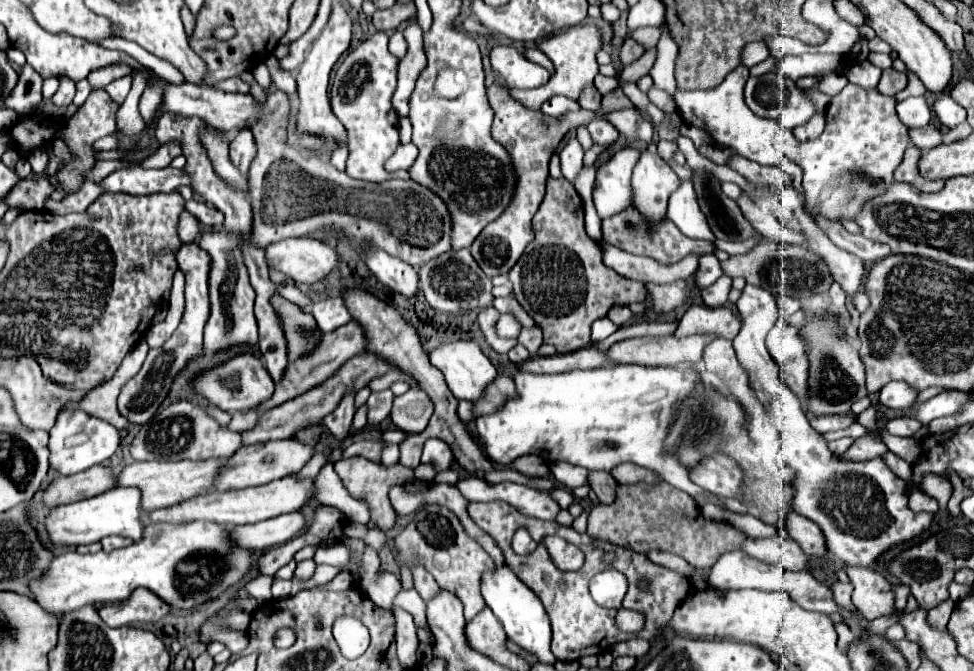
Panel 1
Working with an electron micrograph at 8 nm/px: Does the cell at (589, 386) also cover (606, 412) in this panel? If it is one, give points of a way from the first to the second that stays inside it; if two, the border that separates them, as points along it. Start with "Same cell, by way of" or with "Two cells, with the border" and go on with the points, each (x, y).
Same cell, by way of (597, 401)

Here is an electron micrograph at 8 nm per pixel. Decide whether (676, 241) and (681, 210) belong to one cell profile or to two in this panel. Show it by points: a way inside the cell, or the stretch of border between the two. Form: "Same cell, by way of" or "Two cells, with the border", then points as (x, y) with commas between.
Two cells, with the border (669, 219), (672, 222), (674, 222), (674, 224), (676, 224), (676, 226), (678, 226), (678, 228), (686, 236), (700, 240), (706, 239), (714, 243)

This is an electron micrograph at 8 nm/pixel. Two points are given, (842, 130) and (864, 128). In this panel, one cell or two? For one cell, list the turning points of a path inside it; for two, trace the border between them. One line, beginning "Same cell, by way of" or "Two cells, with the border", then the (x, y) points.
Same cell, by way of (853, 129)

